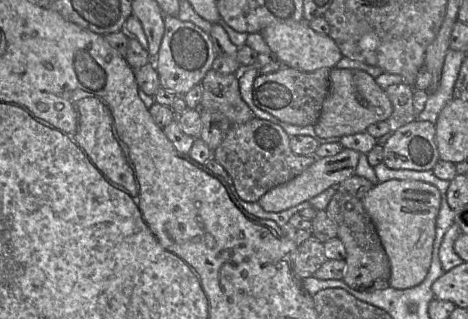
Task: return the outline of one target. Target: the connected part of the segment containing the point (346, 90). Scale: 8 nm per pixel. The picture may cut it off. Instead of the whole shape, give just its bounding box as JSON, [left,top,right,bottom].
[313,68,393,138]

